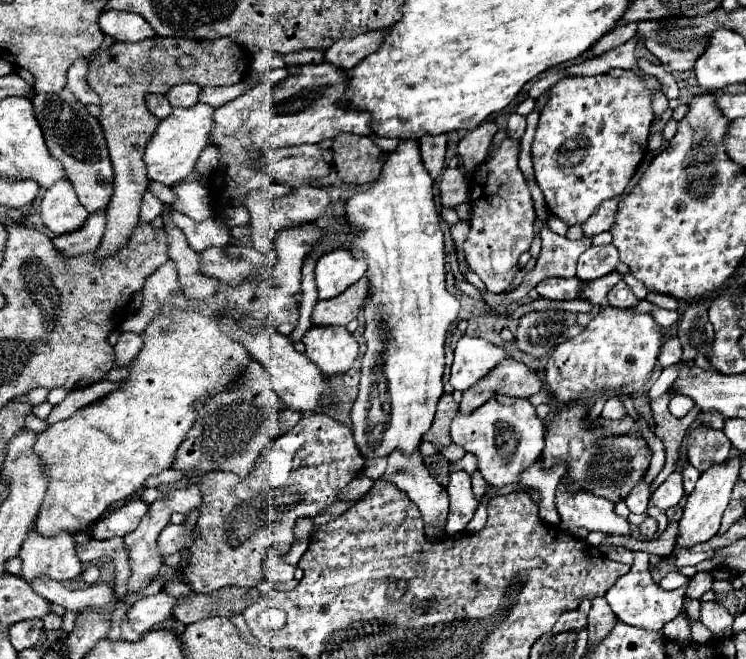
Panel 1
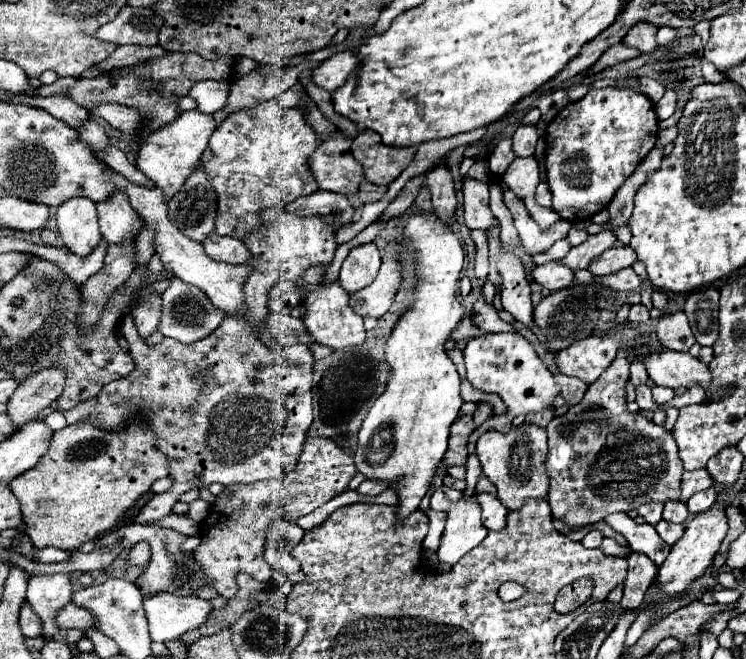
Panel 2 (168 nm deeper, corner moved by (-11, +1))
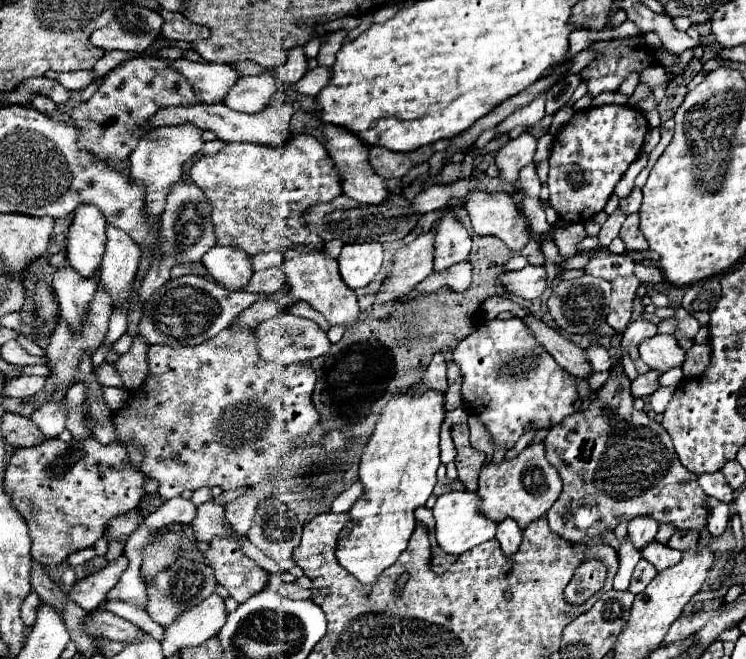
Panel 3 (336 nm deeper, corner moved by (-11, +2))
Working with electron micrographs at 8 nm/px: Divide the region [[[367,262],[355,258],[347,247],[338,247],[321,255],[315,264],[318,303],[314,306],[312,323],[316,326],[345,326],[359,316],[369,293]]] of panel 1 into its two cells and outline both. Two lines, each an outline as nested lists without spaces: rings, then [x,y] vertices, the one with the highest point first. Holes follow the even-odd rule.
[[[338,247],[321,255],[315,264],[315,282],[319,300],[336,297],[358,282],[367,271],[367,262],[355,258],[347,247]]]
[[[362,276],[340,295],[319,300],[314,306],[312,323],[316,326],[345,326],[359,316],[369,293],[368,276]]]

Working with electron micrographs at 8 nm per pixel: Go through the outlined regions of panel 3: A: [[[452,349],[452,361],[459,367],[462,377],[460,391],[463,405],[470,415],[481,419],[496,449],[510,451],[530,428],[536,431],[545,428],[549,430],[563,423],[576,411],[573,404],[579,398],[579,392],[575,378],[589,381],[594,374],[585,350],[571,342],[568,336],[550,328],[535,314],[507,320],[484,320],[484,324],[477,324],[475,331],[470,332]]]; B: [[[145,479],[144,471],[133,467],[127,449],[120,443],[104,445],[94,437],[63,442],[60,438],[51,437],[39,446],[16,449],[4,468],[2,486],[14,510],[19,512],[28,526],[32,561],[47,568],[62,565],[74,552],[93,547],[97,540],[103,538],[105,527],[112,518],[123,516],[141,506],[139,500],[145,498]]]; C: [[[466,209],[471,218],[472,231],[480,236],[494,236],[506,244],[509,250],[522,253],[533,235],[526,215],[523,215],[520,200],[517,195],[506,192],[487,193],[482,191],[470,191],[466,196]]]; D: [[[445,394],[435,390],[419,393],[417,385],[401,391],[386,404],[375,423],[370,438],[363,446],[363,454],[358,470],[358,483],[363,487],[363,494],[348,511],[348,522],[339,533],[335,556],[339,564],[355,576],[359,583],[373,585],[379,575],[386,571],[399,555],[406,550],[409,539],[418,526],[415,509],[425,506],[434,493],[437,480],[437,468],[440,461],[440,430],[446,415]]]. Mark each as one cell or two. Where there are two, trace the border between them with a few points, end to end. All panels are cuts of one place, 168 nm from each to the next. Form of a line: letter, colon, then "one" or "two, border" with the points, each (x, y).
A: two, border (522, 318), (534, 337), (574, 378)
B: one
C: one
D: one

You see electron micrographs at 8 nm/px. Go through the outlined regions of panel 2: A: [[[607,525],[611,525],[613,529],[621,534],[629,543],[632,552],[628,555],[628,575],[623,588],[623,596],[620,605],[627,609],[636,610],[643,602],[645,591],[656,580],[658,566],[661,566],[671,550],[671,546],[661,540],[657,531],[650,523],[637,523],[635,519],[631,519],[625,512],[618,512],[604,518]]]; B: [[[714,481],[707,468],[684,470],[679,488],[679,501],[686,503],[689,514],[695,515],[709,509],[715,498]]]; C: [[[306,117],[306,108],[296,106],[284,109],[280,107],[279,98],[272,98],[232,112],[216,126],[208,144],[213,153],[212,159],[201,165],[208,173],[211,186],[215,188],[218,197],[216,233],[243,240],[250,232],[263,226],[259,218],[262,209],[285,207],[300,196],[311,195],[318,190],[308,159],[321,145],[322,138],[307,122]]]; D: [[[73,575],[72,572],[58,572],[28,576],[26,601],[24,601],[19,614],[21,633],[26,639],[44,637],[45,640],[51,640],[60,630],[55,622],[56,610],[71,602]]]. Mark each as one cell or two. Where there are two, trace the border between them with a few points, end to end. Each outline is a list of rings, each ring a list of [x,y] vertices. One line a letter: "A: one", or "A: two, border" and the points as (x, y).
A: two, border (632, 551), (646, 554), (652, 562), (658, 565)
B: two, border (713, 488), (709, 486), (695, 492), (686, 502)
C: one
D: two, border (26, 601), (43, 623), (44, 636)

